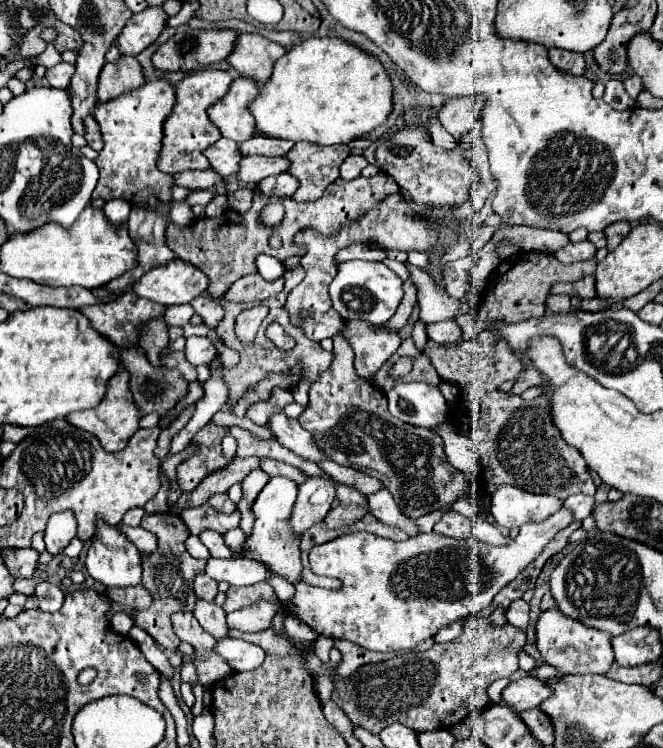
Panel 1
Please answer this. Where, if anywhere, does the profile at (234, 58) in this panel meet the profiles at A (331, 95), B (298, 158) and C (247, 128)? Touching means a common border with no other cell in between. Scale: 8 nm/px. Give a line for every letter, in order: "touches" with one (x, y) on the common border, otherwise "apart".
A: touches (272, 68)
B: apart
C: touches (248, 78)

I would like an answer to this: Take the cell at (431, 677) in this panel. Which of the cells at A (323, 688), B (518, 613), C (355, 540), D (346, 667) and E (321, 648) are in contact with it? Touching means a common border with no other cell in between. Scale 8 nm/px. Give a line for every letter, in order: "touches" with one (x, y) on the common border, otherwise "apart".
A: touches (333, 682)
B: touches (515, 626)
C: touches (405, 650)
D: touches (357, 671)
E: touches (317, 656)

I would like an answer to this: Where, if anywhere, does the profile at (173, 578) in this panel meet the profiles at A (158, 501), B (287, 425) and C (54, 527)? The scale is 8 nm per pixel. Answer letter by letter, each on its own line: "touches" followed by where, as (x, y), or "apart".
A: touches (157, 512)
B: apart
C: apart

